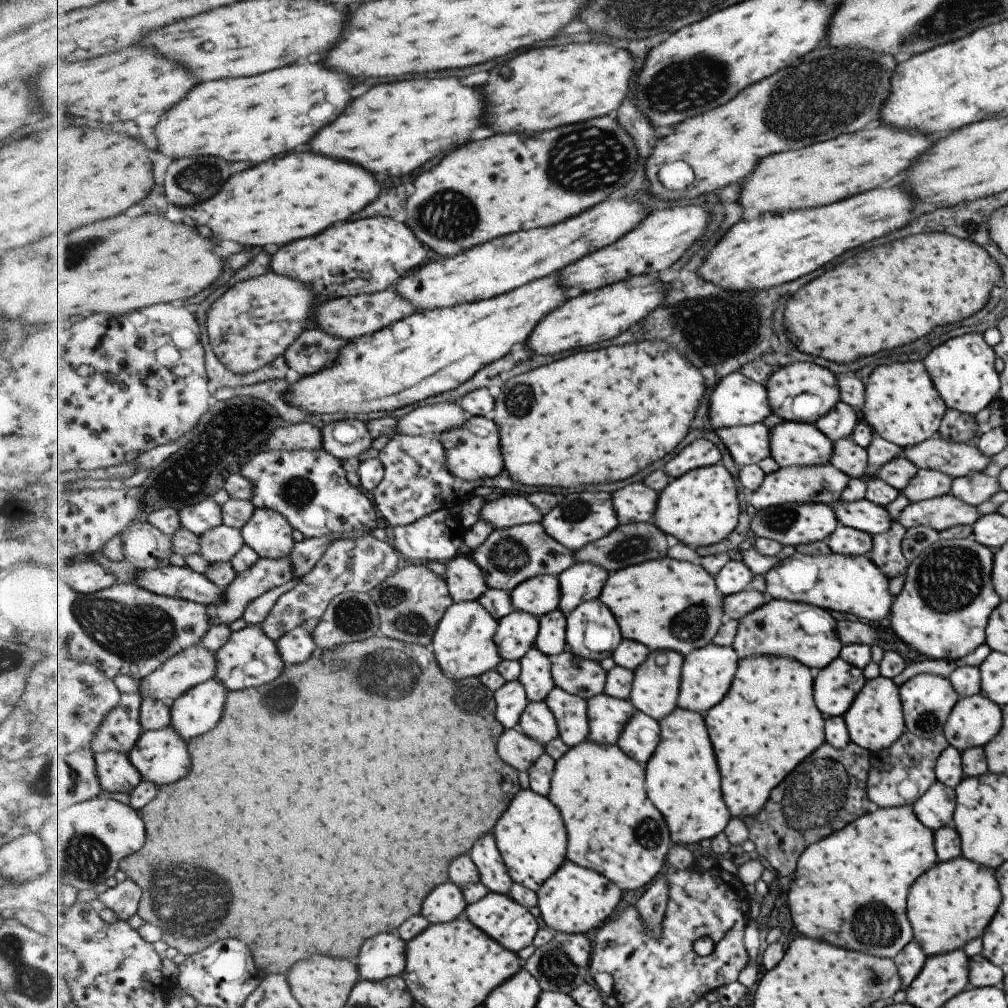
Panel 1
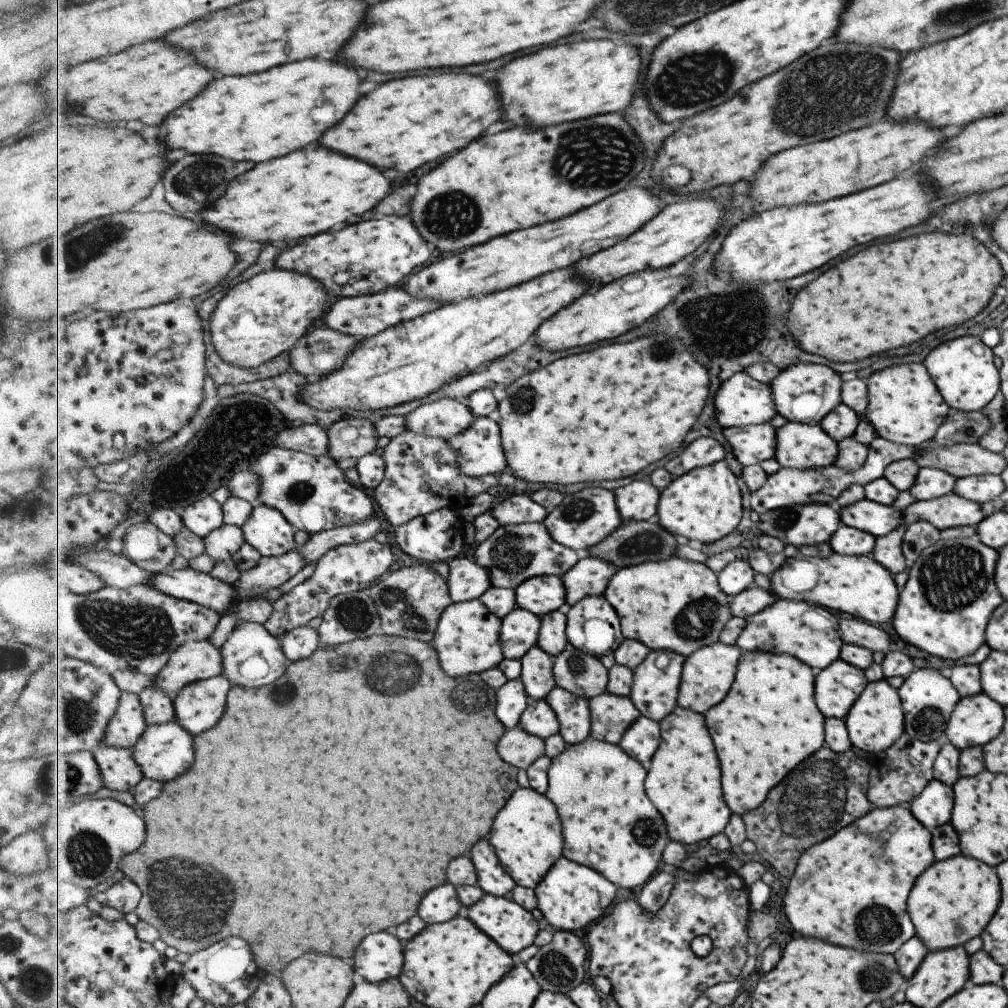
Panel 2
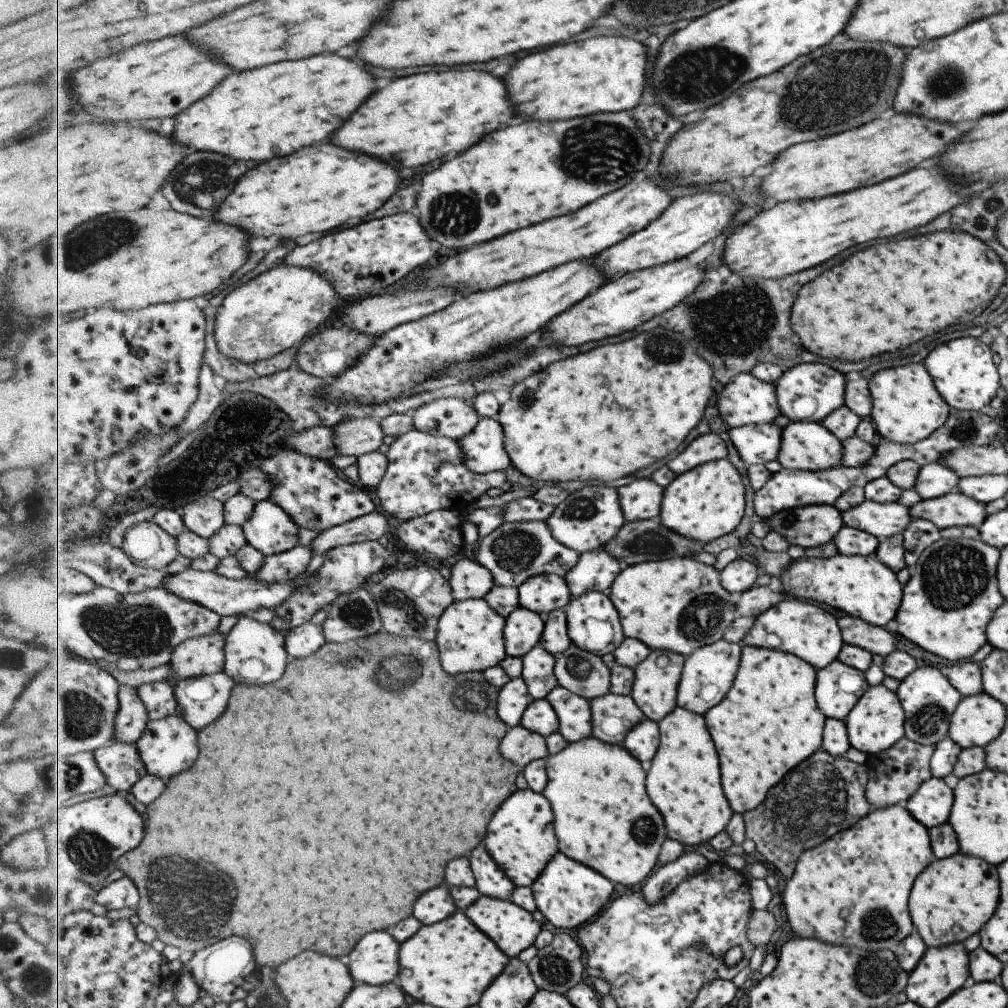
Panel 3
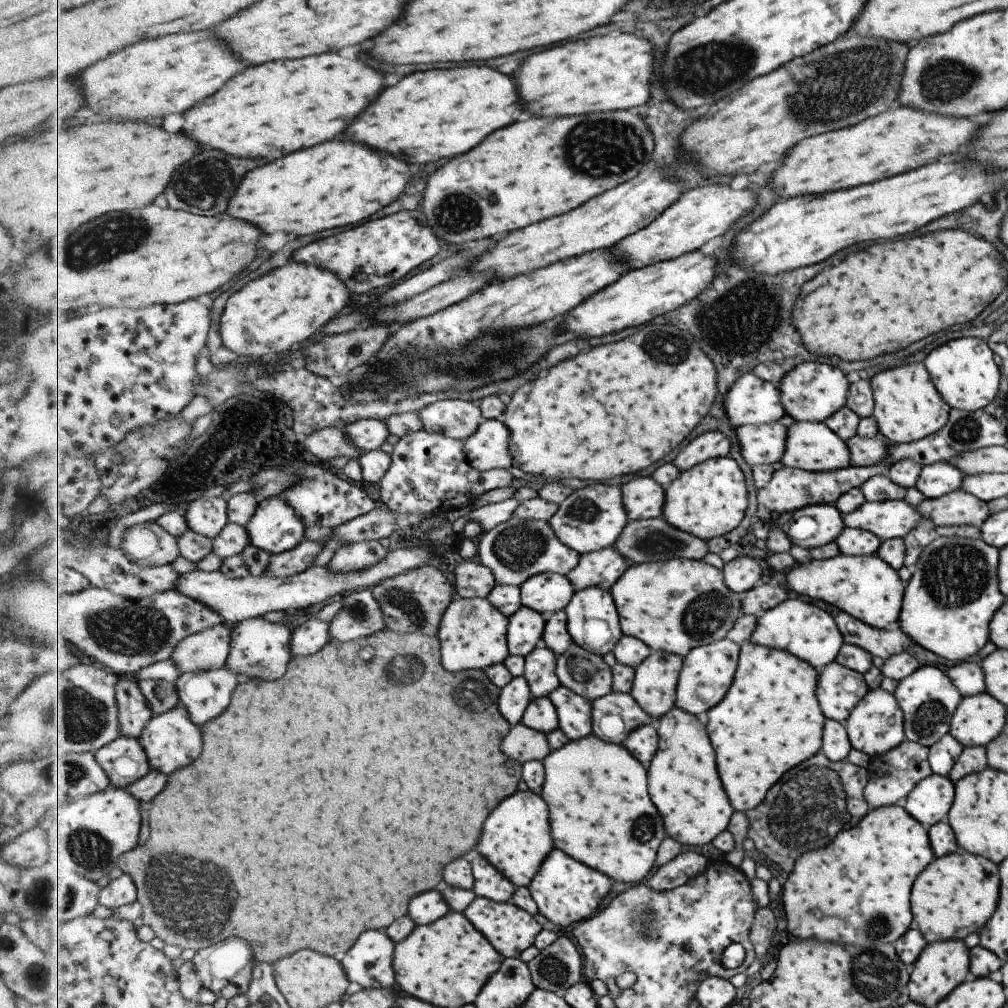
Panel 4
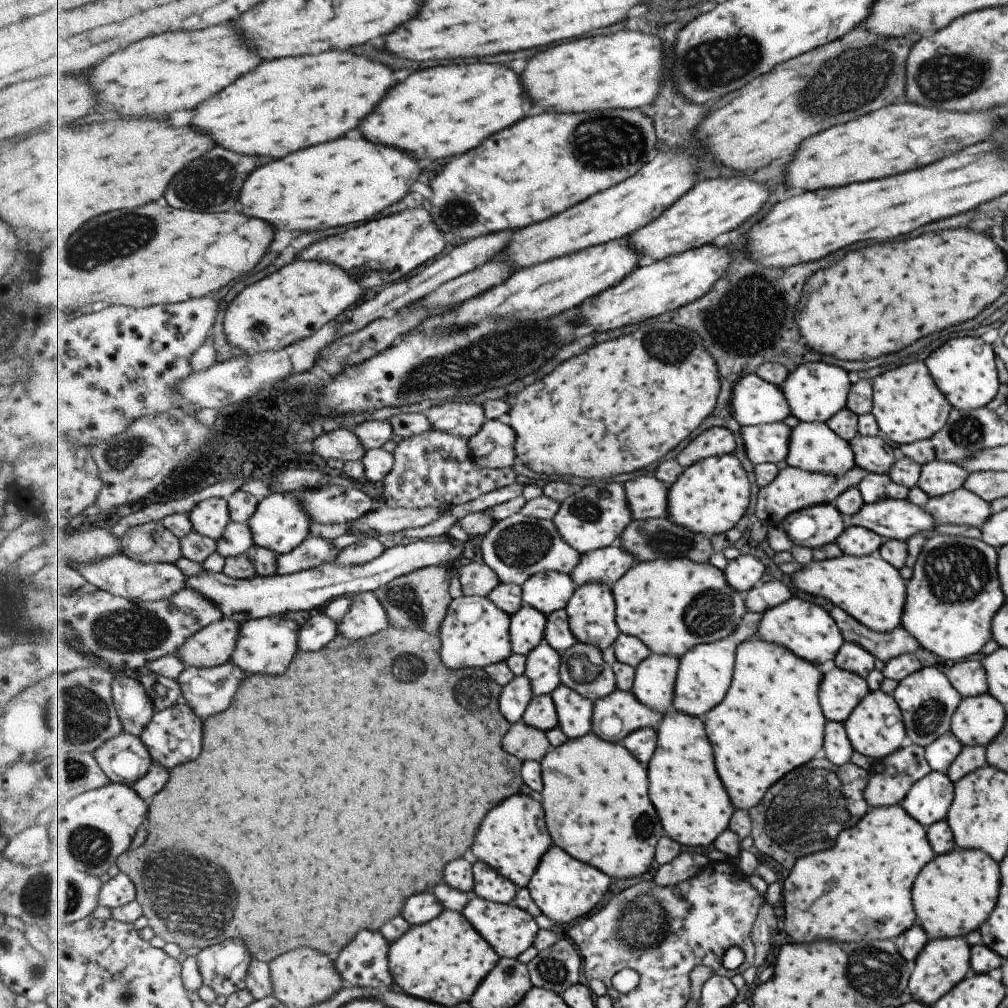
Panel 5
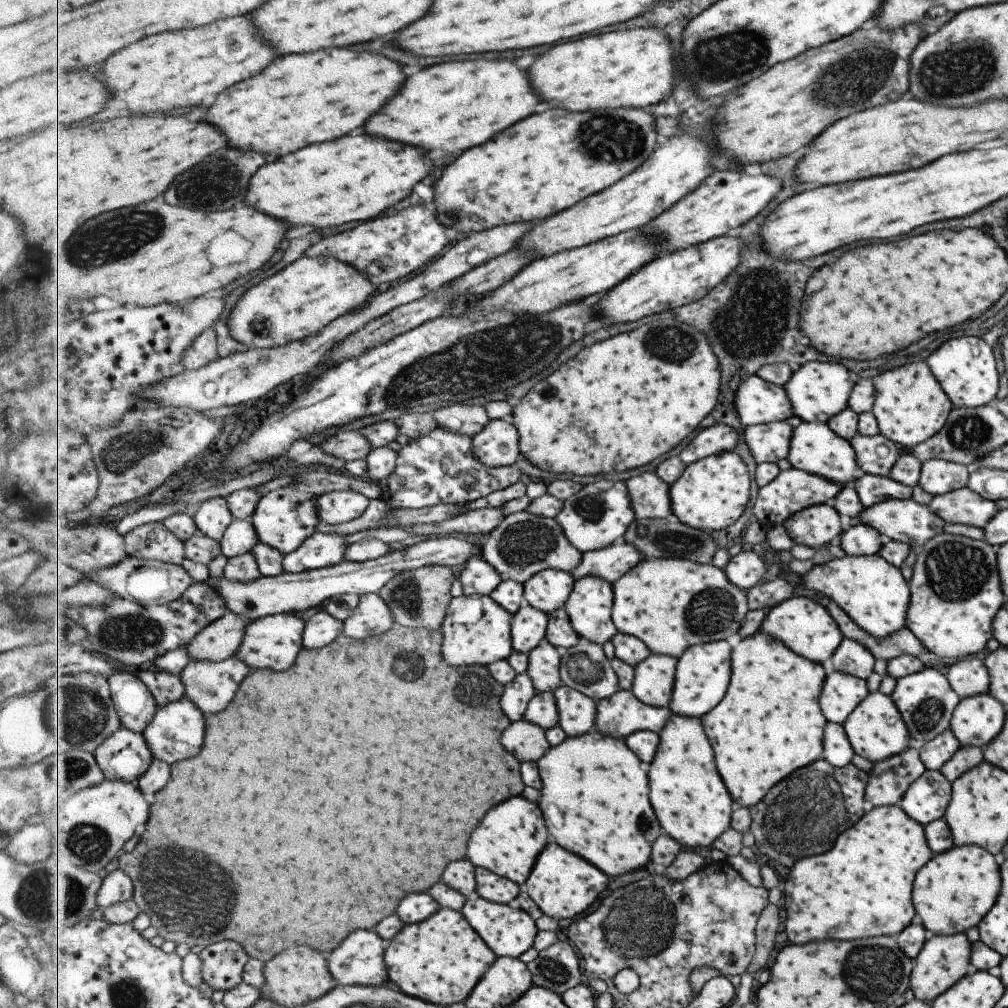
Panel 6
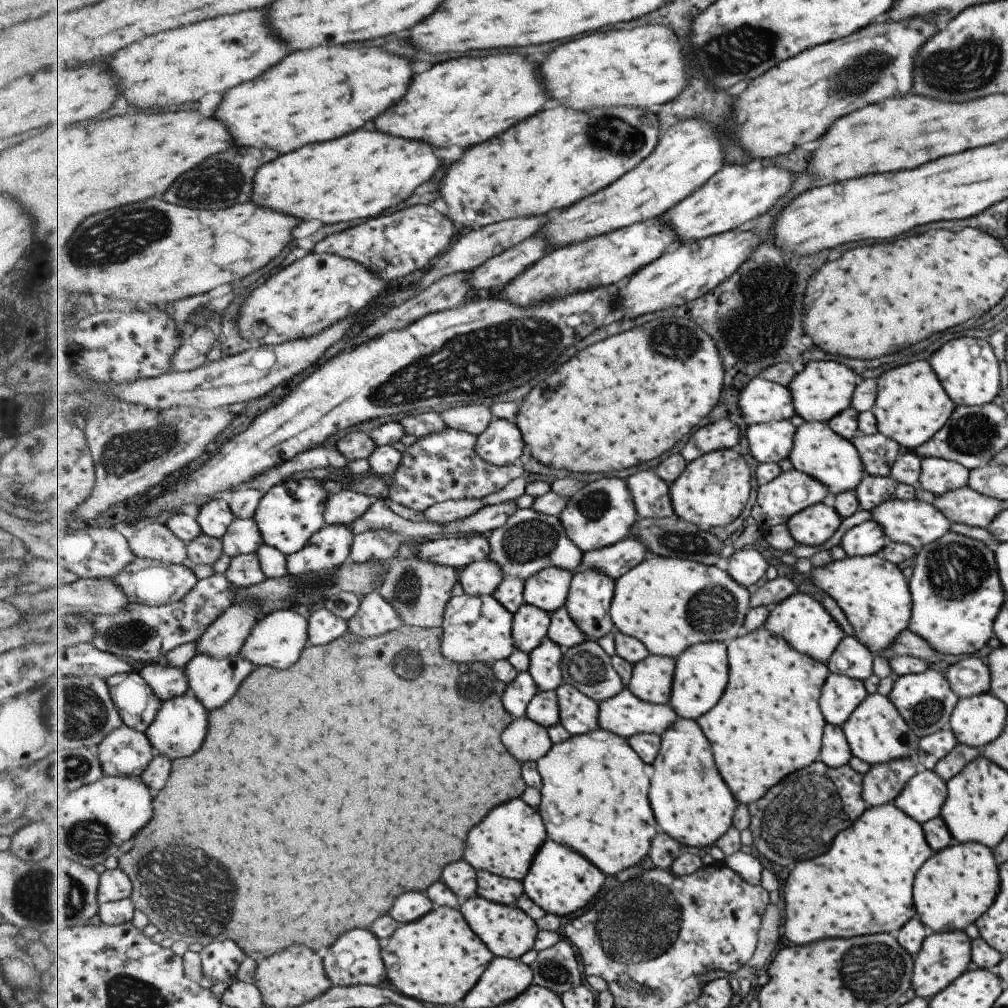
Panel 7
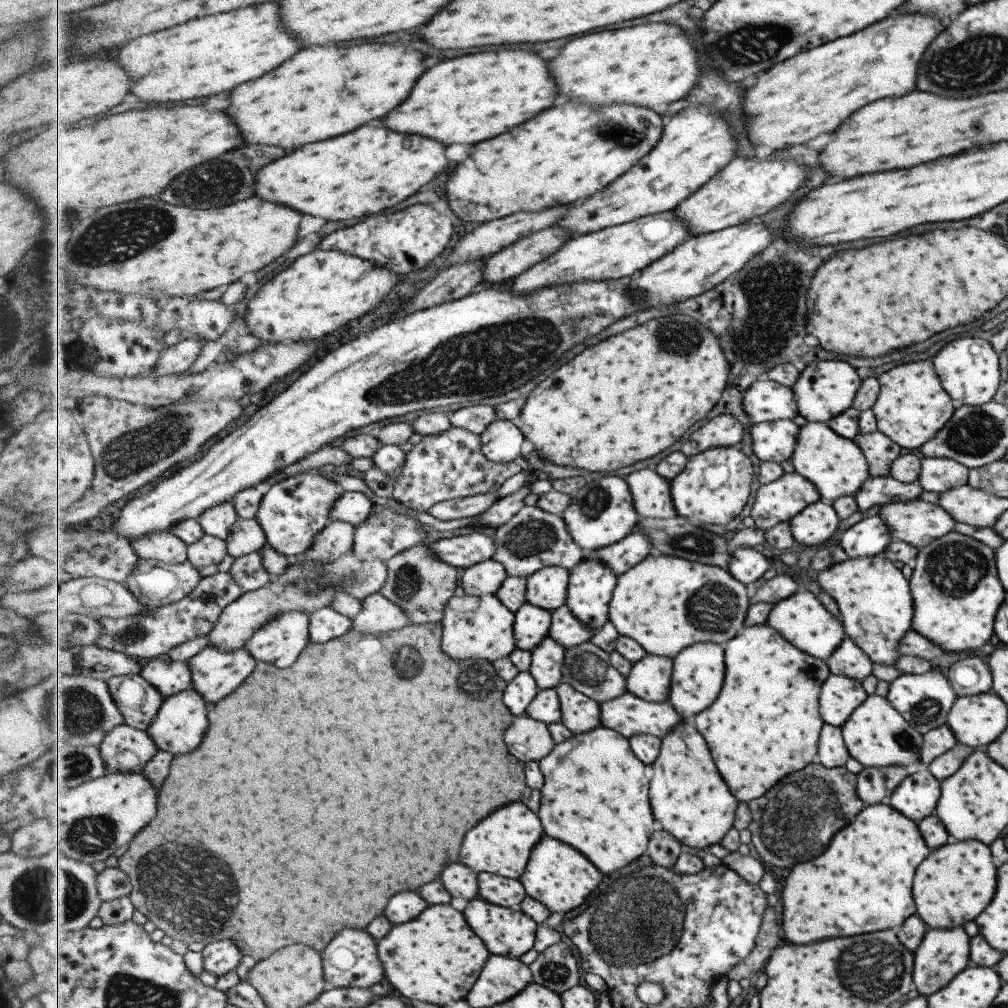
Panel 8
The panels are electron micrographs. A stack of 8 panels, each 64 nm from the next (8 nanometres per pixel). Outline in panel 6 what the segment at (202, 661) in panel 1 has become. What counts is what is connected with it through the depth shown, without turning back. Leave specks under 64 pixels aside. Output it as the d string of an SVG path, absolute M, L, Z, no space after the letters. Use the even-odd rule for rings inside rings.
M229 611L205 627L187 646L192 661L218 663L234 657L245 636L247 623Z

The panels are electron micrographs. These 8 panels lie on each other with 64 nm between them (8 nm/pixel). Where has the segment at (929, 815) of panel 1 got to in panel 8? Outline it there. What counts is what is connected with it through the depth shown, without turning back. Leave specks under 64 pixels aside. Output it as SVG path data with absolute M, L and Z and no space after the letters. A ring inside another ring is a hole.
M926 769L907 775L885 802L918 823L934 814L939 795L940 781Z

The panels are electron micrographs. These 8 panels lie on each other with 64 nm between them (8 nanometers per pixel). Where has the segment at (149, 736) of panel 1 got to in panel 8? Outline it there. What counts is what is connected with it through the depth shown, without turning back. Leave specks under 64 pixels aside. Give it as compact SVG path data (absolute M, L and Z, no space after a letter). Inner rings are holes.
M193 689L173 695L164 699L158 715L147 732L153 737L159 751L170 752L173 756L189 754L199 748L209 730L211 724L207 718L207 714L210 714L209 707L210 704L207 704L201 694Z

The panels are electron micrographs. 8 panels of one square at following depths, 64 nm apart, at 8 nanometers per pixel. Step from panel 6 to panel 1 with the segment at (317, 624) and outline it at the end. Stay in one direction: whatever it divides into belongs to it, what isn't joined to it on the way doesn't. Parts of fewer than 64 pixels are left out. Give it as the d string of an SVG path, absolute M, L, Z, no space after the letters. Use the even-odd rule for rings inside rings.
M295 628L283 639L277 641L279 652L283 656L283 661L288 665L301 664L307 662L315 654L318 645L313 638L313 632L305 630L305 628Z

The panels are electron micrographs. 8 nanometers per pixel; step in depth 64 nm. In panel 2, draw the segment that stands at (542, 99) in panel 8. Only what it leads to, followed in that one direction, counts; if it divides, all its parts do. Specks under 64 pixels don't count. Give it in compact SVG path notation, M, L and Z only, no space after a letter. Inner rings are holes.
M451 72L401 78L363 96L343 122L321 138L321 144L333 152L367 160L381 170L413 172L463 150L477 140L483 130L499 122L501 116L503 108L495 86L479 76Z

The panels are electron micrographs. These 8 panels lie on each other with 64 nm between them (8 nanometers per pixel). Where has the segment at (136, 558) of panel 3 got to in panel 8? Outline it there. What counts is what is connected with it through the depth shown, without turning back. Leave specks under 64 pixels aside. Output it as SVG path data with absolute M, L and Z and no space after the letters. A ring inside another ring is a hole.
M170 530L155 531L141 538L132 539L132 547L141 560L165 564L185 563L189 560L188 544Z

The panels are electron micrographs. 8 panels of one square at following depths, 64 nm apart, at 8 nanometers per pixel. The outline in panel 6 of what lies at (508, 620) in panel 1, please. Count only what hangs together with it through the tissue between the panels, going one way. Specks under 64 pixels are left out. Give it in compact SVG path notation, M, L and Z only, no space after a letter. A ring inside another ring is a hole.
M525 604L514 614L512 636L514 650L528 655L546 638L550 615L534 606Z

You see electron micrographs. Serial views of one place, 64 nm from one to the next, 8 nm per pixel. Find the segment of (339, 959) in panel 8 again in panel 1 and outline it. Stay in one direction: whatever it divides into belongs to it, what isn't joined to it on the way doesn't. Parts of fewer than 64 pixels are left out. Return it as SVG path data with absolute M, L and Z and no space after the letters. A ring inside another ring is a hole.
M383 934L367 940L357 966L361 979L381 982L403 975L407 965L407 943L399 934Z

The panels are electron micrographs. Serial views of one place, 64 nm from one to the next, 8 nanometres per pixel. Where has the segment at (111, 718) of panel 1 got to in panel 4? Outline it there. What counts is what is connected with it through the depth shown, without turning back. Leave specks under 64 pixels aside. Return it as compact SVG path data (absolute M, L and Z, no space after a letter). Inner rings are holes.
M121 677L116 687L118 707L120 710L120 734L140 739L147 723L154 717L137 680L133 677Z

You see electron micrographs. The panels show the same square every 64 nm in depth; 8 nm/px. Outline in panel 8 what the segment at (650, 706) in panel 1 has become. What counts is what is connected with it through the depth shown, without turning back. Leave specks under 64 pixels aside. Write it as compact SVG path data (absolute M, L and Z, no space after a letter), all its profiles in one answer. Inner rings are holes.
M647 655L633 665L627 677L628 690L635 696L662 703L670 699L674 674L674 659L661 655Z

